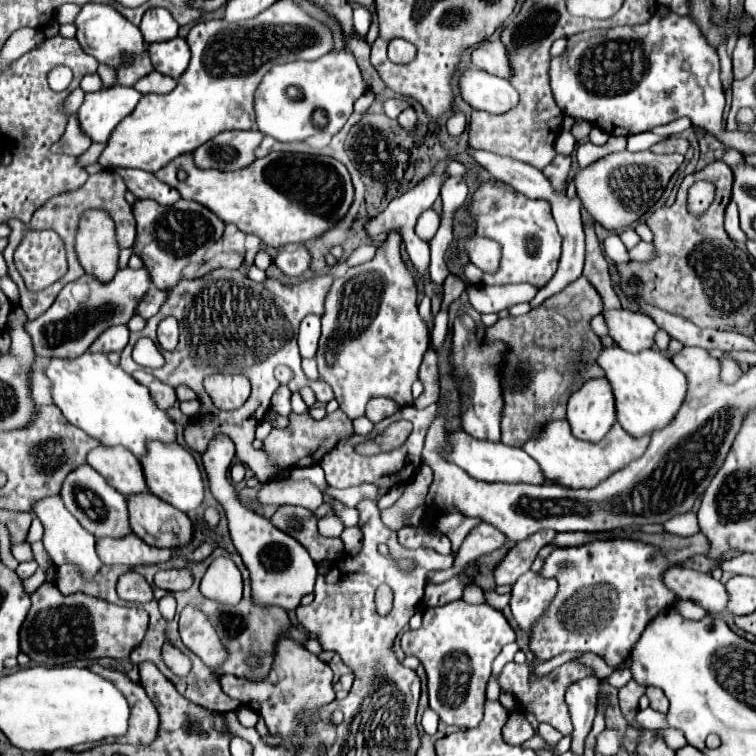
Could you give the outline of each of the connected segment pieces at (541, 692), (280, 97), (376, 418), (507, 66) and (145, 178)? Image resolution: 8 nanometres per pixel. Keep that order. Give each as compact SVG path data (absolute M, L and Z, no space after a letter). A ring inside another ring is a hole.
M534 660L532 664L516 664L516 662L508 662L500 676L498 676L498 684L504 692L510 692L518 704L518 710L522 714L530 712L534 714L534 718L538 722L546 722L546 724L552 724L558 732L562 732L564 736L570 736L572 734L572 722L570 722L570 716L568 716L568 708L566 708L566 702L564 702L564 692L568 690L568 686L580 678L586 678L588 674L592 674L592 670L588 666L584 666L582 662L576 662L576 660L570 660L562 666L558 666L556 670L552 670L550 674L546 676L536 676L536 666L542 664L540 660Z
M334 50L324 54L322 58L314 62L288 62L288 64L276 64L272 70L262 78L258 90L256 90L256 122L258 130L262 134L268 134L276 138L278 142L296 142L306 140L308 136L316 134L316 126L312 122L312 112L316 108L322 108L328 124L324 126L326 132L338 134L346 120L352 114L352 104L356 98L360 98L368 90L368 84L364 82L360 68L356 64L356 58L348 50ZM288 86L300 86L304 98L294 100L286 94Z
M372 398L366 408L366 418L370 418L372 422L380 422L380 420L392 416L398 408L400 406L396 402L392 402L390 398Z
M500 40L482 42L478 50L472 54L472 64L488 74L500 76L510 80L512 78L512 64L508 58L508 52L504 50L504 44Z
M116 168L116 172L124 178L128 190L136 198L152 198L164 206L170 206L180 198L176 188L160 182L152 172L144 172L138 168Z

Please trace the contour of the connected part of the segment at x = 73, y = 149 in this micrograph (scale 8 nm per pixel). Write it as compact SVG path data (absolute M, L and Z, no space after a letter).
M72 114L66 126L64 136L52 146L52 152L64 152L64 154L72 154L72 156L80 156L82 152L88 150L88 146L92 144L92 140L80 130L80 122L78 122L78 114Z

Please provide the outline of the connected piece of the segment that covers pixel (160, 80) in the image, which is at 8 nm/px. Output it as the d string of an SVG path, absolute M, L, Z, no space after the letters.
M150 72L142 80L138 80L134 84L134 88L140 90L142 94L168 94L176 88L176 80L160 74L160 72Z

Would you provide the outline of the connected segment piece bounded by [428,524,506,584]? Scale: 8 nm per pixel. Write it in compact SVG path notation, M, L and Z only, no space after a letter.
M478 524L476 528L470 530L466 540L462 542L462 546L460 546L460 550L456 554L456 560L454 560L454 566L444 570L444 572L430 572L428 582L434 582L434 584L446 582L454 574L462 572L464 566L468 562L476 560L480 554L490 554L490 552L502 548L504 544L506 544L506 538L504 538L504 534L500 534L500 530L496 530L496 526Z

